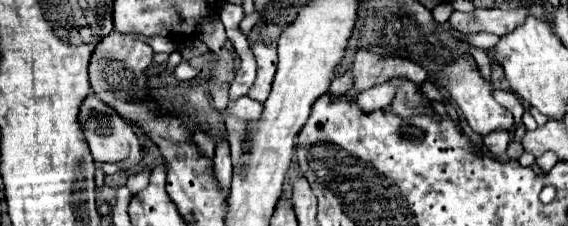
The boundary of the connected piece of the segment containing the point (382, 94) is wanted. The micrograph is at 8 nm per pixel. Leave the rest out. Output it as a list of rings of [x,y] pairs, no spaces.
[[[387,84],[387,86],[375,86],[375,88],[369,88],[369,90],[361,92],[359,100],[355,100],[355,102],[363,112],[371,114],[375,110],[385,108],[393,100],[393,96],[395,96],[395,86]]]

